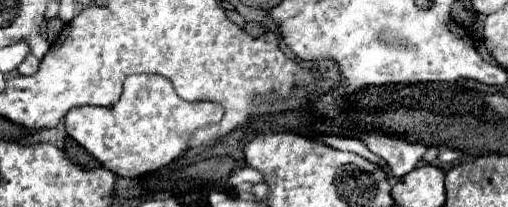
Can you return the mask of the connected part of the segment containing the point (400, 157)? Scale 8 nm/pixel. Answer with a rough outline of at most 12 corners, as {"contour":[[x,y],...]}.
{"contour":[[383,132],[363,142],[387,162],[397,178],[409,174],[427,152],[407,142]]}

